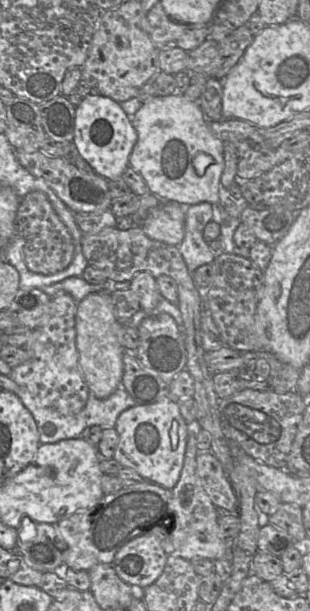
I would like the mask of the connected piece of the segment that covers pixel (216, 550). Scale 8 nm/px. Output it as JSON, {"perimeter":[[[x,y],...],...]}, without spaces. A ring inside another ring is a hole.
{"perimeter":[[[198,421],[187,423],[187,445],[184,458],[184,464],[180,478],[171,490],[171,498],[168,502],[166,524],[167,542],[163,540],[163,548],[167,555],[176,555],[187,560],[195,559],[216,559],[226,558],[228,556],[229,547],[225,542],[218,524],[218,509],[212,503],[210,497],[205,492],[201,483],[196,476],[196,462],[198,456],[197,437],[201,426]],[[173,522],[173,526],[171,524]]]}

